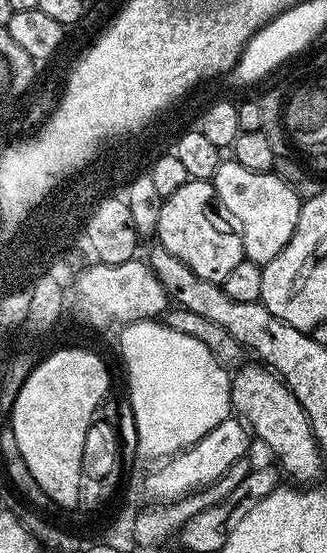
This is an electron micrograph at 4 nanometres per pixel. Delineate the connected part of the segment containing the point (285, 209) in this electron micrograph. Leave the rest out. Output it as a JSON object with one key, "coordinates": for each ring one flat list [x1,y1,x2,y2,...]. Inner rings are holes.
{"coordinates":[[222,161,211,182,218,204,240,230,245,258,262,265,270,263,291,241,303,200,278,175,255,173,232,161]]}

